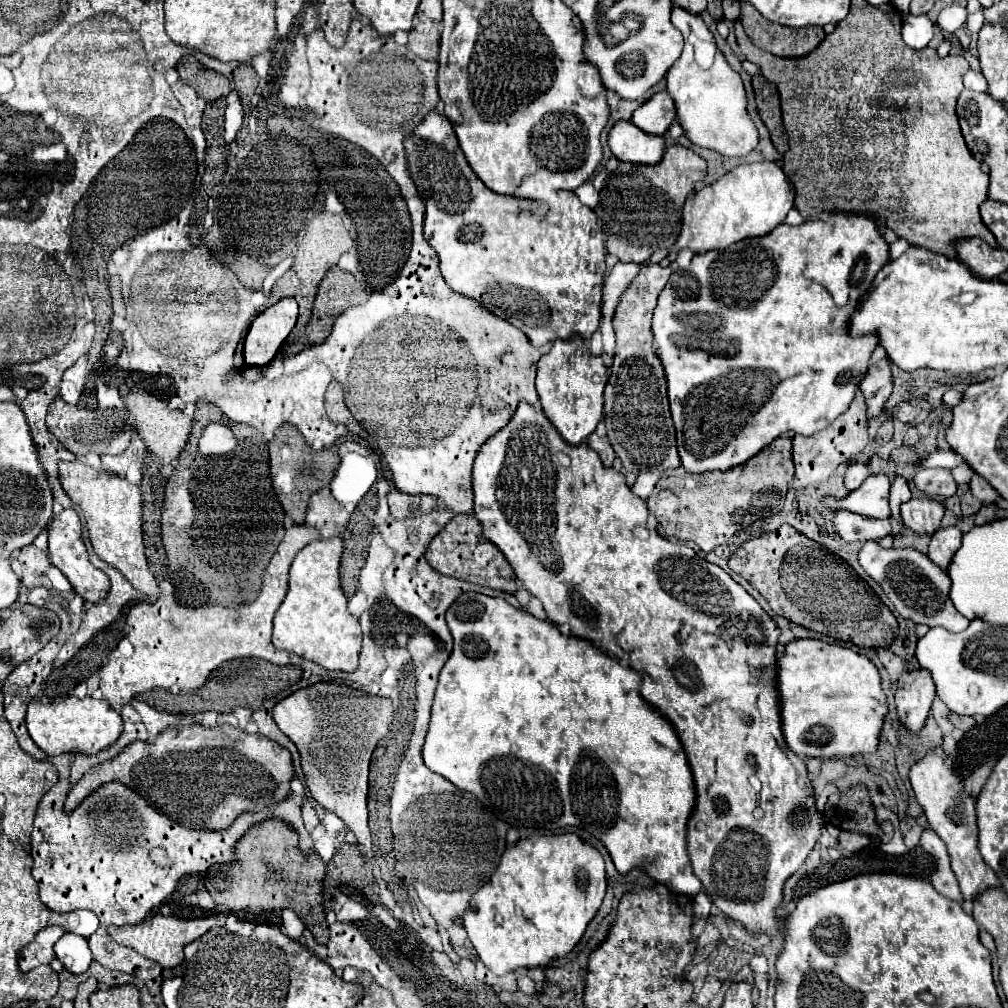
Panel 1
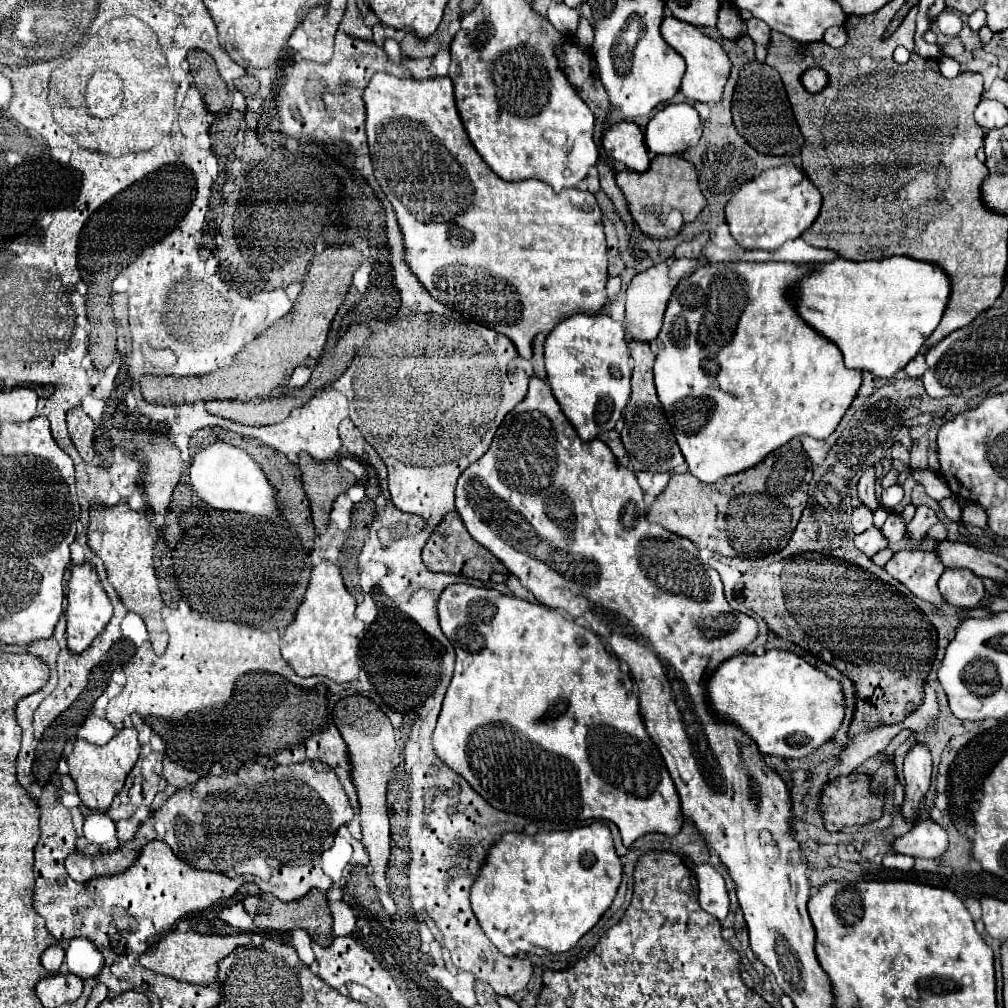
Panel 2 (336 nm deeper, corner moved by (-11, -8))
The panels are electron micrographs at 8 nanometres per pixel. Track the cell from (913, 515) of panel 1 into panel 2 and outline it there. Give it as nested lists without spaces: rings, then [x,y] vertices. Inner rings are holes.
[[[891,511],[885,525],[883,525],[883,529],[881,529],[881,533],[889,541],[889,545],[895,545],[897,541],[901,541],[905,537],[905,523]]]

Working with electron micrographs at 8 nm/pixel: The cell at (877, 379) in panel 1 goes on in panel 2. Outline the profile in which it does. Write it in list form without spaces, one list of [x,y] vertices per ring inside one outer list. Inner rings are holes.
[[[869,467],[869,469],[863,473],[857,489],[859,489],[859,501],[861,501],[867,509],[875,511],[875,509],[879,507],[879,501],[877,501],[877,495],[875,495],[875,469],[873,469],[873,467]]]

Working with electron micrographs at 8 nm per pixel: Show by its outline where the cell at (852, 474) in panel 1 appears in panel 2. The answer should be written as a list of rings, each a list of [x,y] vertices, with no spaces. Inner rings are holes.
[[[859,505],[859,507],[853,509],[851,521],[853,521],[853,531],[855,533],[867,531],[869,527],[873,527],[873,513],[865,505]]]

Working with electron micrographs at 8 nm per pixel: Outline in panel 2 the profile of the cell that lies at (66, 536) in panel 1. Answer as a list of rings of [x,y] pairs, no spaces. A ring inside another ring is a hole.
[[[83,563],[83,565],[73,565],[71,571],[71,579],[67,583],[69,591],[67,591],[67,649],[75,655],[83,653],[93,639],[105,629],[105,625],[109,623],[111,615],[113,615],[113,607],[109,603],[107,593],[103,591],[97,571],[93,569],[93,565]]]

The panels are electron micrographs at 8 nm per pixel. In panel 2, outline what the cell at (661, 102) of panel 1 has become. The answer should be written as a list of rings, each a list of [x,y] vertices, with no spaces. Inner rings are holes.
[[[667,105],[647,123],[645,147],[651,155],[681,155],[699,143],[701,131],[701,119],[693,105]]]

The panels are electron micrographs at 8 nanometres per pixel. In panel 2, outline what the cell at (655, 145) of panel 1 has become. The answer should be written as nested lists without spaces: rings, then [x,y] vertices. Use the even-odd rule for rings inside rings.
[[[621,121],[609,127],[603,135],[603,147],[617,163],[623,163],[631,171],[641,173],[649,167],[649,153],[643,143],[643,133],[631,121]]]

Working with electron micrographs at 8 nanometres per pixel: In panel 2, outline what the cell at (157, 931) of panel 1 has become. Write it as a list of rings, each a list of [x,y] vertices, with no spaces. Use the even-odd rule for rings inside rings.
[[[171,931],[169,935],[165,935],[157,949],[151,953],[145,953],[139,957],[141,965],[173,977],[177,981],[187,981],[187,983],[195,983],[195,985],[211,985],[217,979],[217,969],[219,969],[219,961],[233,953],[237,947],[241,945],[250,945],[252,936],[250,933],[239,933],[239,935],[199,935],[199,933],[181,933],[181,931]]]

